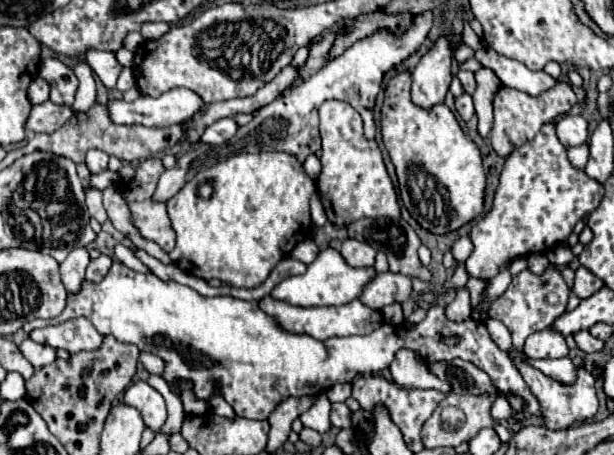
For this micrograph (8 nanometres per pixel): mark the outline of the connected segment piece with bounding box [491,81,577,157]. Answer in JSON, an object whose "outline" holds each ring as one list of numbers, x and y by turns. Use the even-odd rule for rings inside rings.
{"outline":[[557,81,557,85,553,89,541,93,537,97,531,97,523,91,517,91,517,89,499,87,495,101,493,101,493,107,495,107,495,119,493,119,493,127,491,127,493,149,497,151,497,155,507,157,513,149,531,141,539,133,539,129,543,127,545,119,547,119,547,123,553,121,557,115,567,113,575,103,577,103,577,97,575,97,571,85,563,83,563,81]]}

